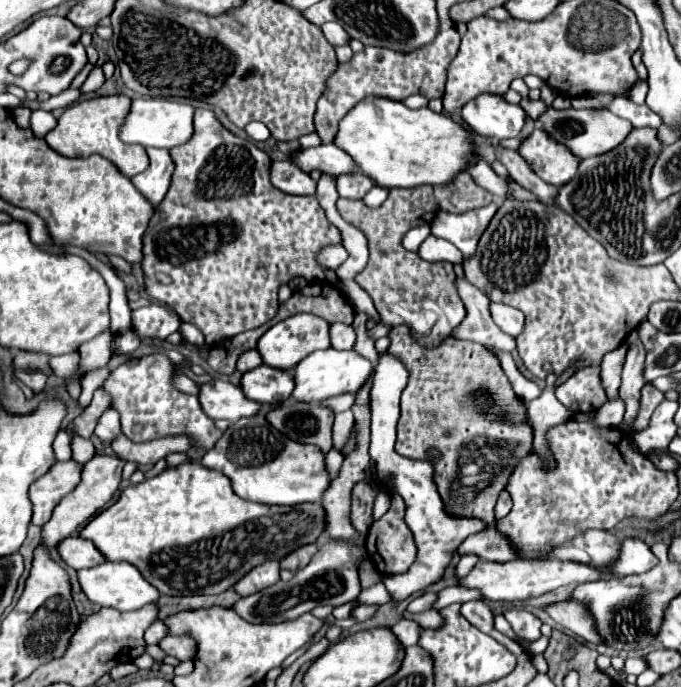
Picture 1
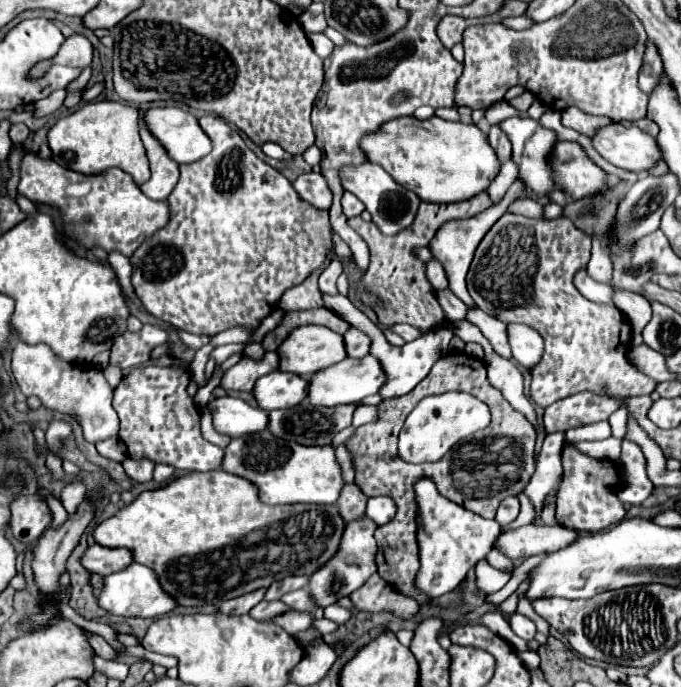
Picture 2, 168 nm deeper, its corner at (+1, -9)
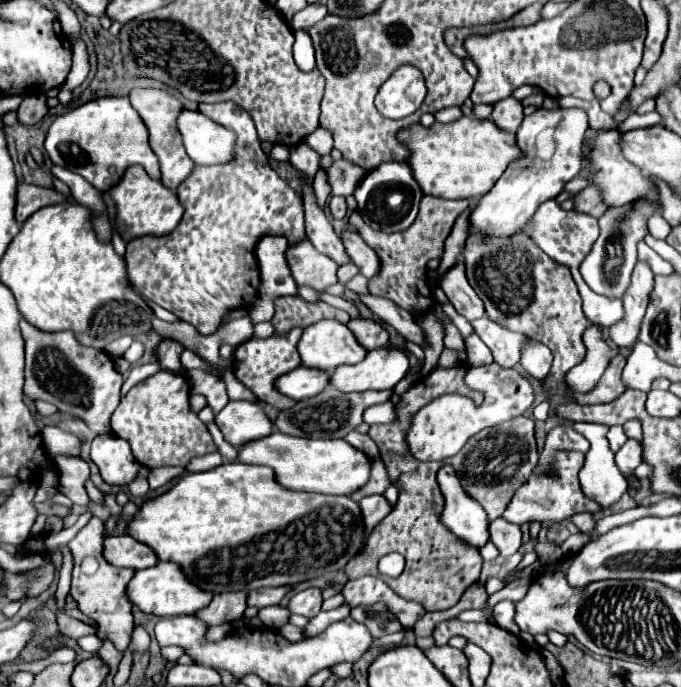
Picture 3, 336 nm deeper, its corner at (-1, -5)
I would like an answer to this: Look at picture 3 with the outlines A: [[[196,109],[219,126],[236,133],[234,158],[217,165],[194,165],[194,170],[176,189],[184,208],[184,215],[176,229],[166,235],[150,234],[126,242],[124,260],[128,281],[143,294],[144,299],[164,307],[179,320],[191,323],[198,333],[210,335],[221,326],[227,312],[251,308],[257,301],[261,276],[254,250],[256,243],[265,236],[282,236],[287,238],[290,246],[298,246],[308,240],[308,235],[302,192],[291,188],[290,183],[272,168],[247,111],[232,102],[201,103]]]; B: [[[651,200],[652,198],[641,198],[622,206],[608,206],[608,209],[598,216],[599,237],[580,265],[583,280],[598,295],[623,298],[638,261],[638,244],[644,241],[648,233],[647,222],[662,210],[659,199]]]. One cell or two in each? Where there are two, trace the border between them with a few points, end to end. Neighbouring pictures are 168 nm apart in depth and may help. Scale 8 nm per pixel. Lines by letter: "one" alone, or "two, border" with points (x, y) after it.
A: one
B: one

